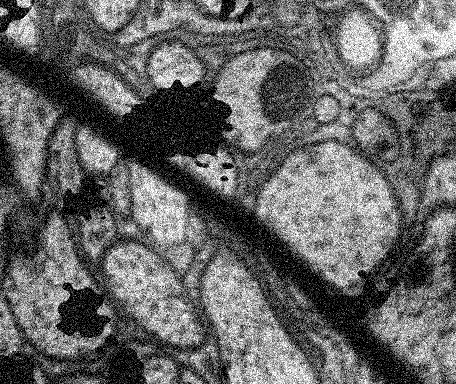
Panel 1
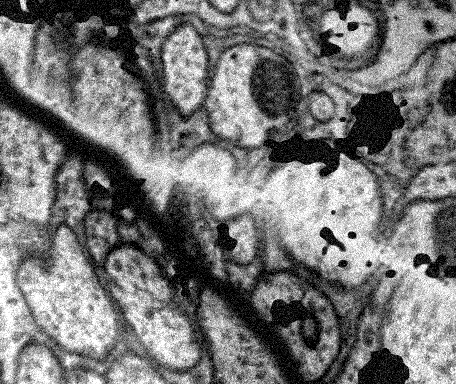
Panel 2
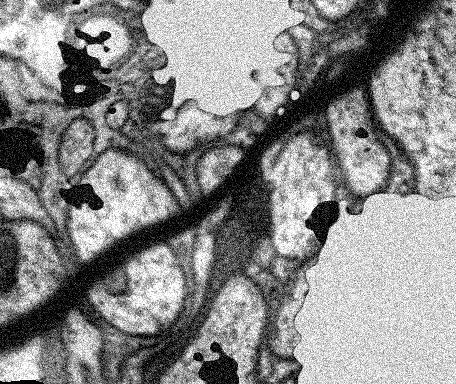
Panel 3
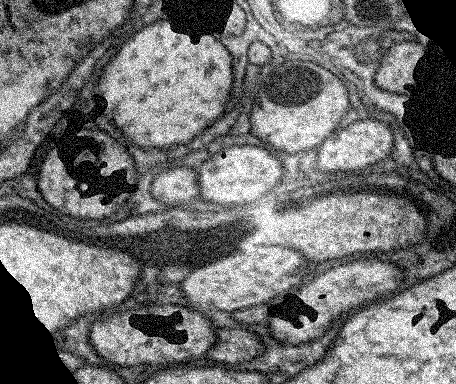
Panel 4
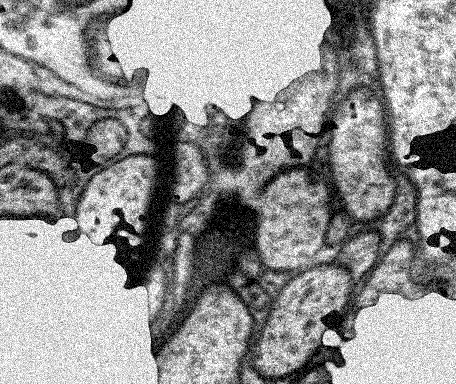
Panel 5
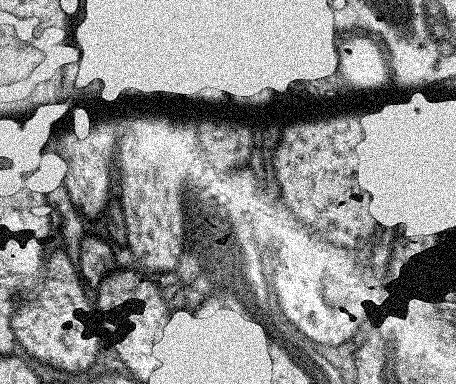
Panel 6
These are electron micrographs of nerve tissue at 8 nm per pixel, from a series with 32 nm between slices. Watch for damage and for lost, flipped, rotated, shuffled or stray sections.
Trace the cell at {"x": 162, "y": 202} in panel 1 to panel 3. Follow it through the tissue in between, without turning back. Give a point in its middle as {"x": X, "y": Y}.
{"x": 302, "y": 184}

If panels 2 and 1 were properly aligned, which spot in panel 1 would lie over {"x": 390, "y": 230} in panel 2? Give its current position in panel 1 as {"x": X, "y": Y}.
{"x": 410, "y": 251}

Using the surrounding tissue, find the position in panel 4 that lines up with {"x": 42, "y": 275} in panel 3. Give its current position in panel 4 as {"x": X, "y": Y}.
{"x": 80, "y": 29}

